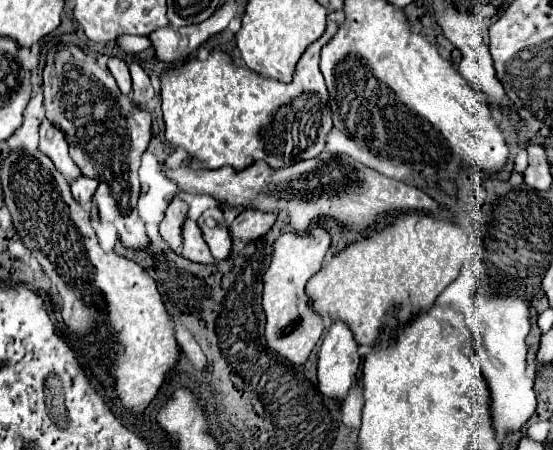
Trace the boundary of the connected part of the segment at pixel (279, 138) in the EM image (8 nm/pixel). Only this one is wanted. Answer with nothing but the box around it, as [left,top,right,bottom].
[161,22,337,172]

